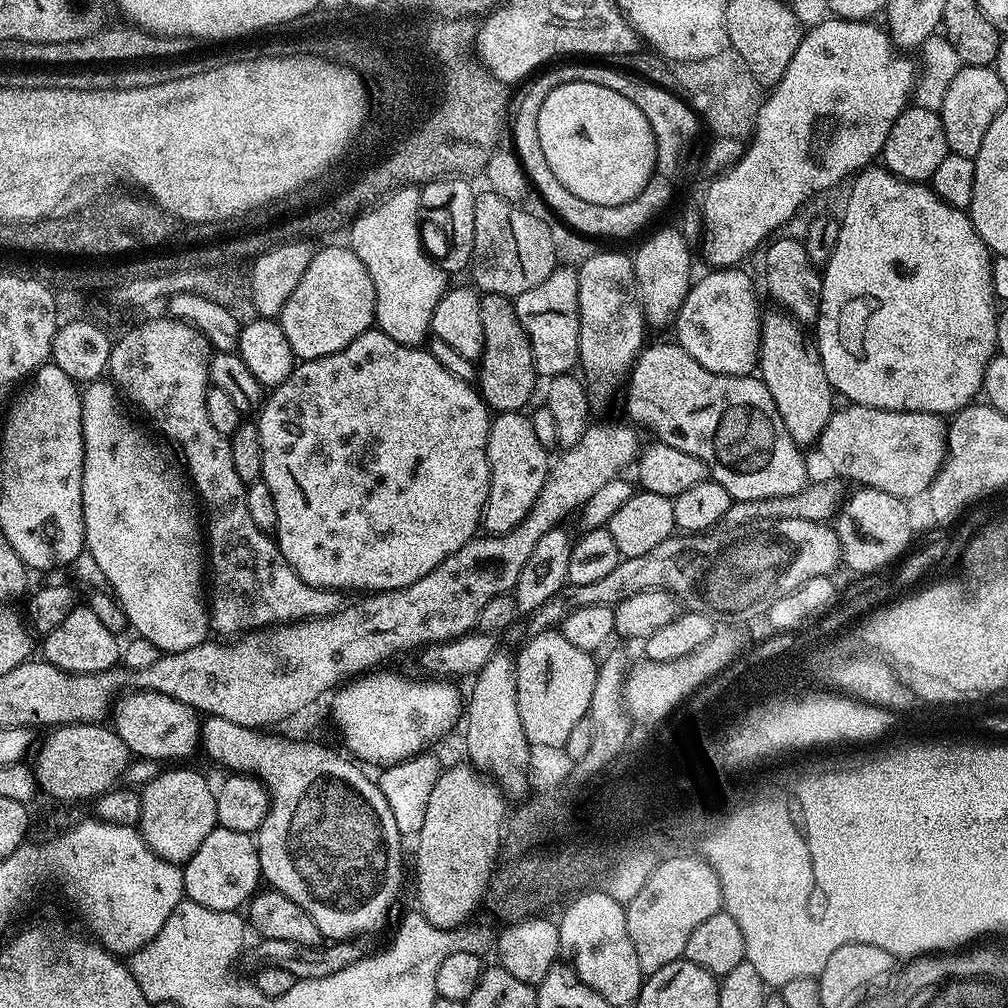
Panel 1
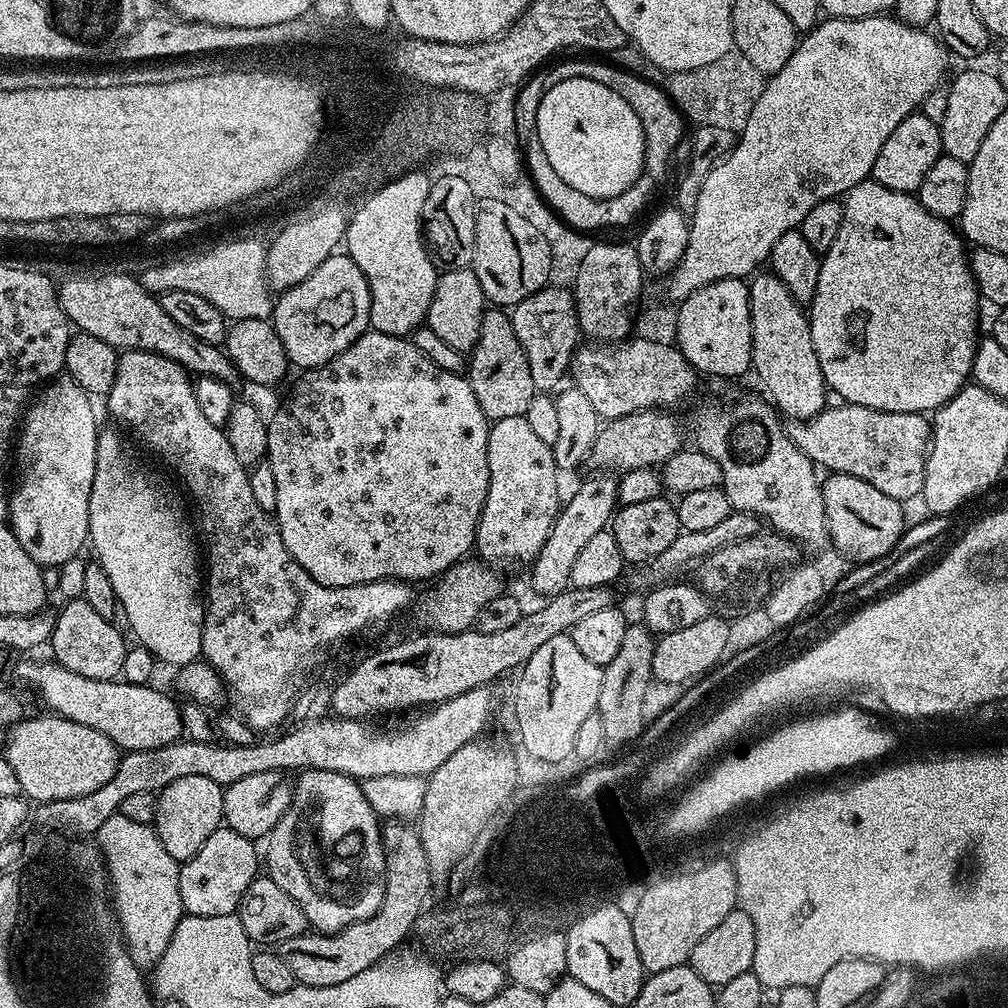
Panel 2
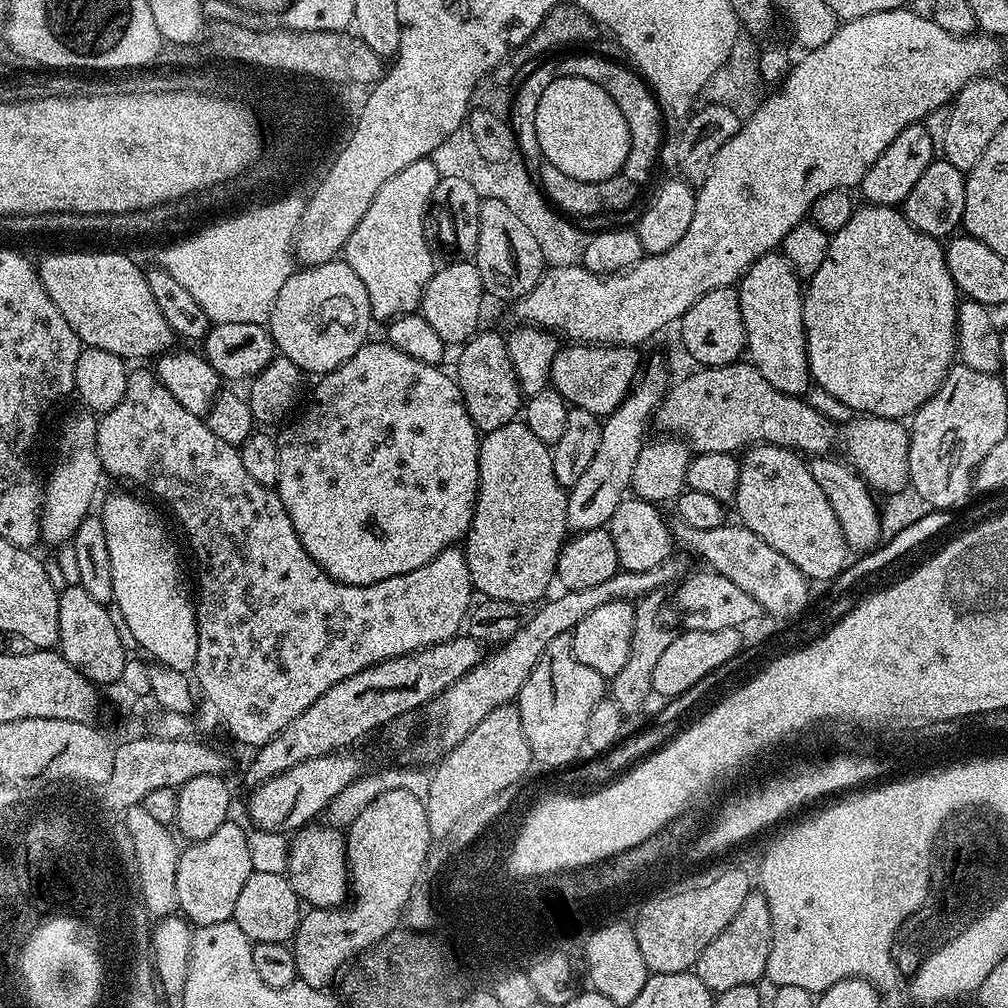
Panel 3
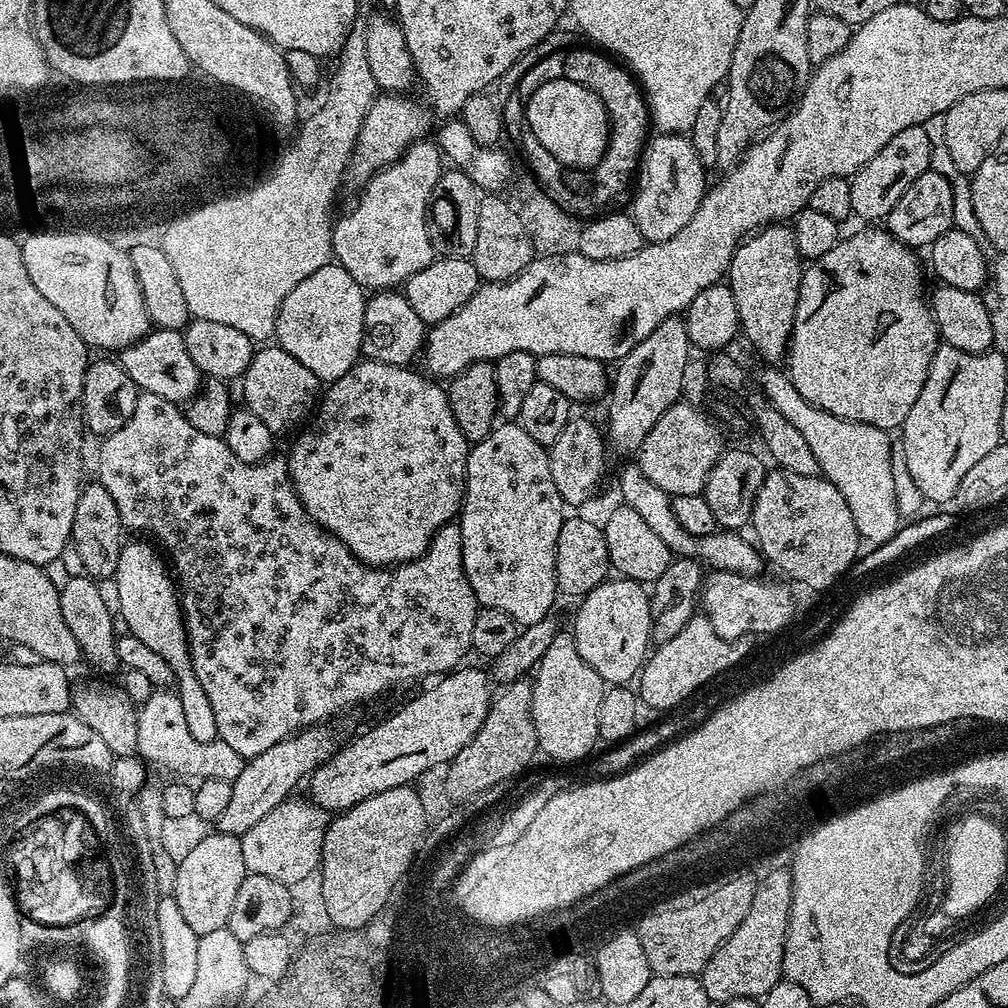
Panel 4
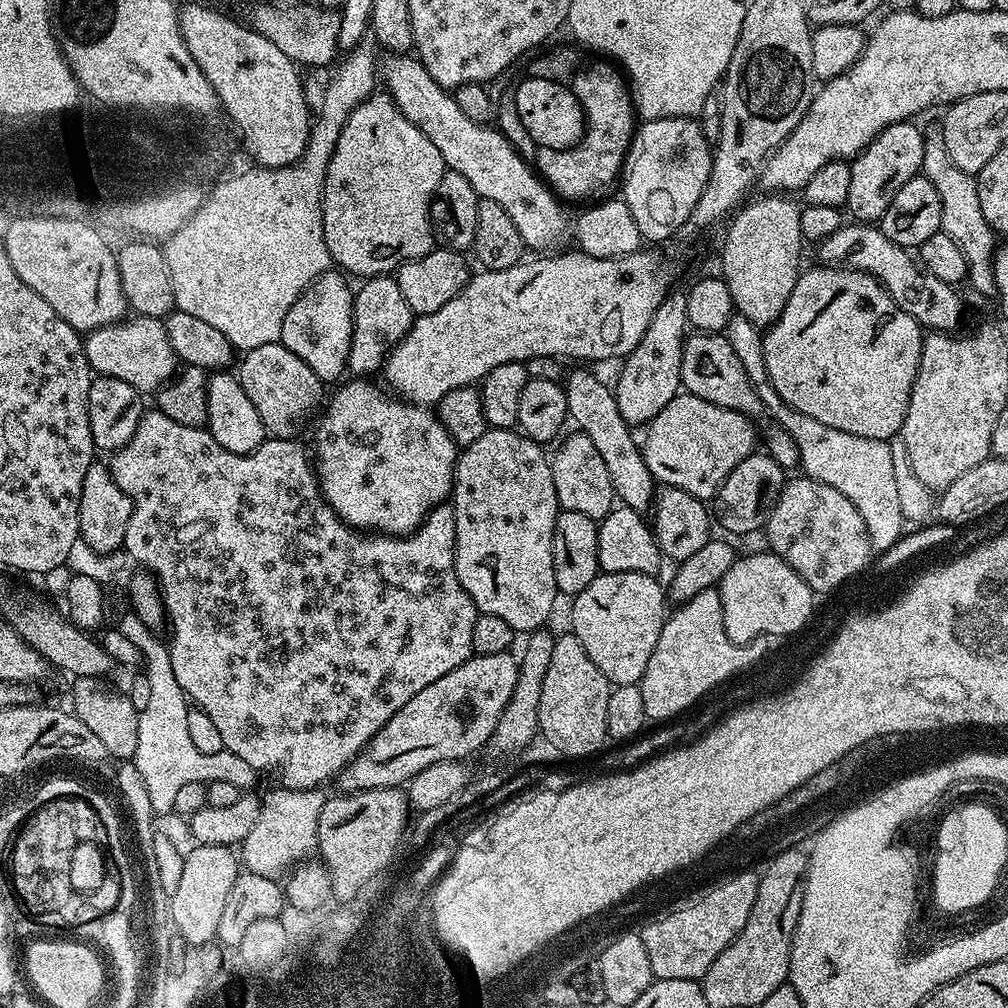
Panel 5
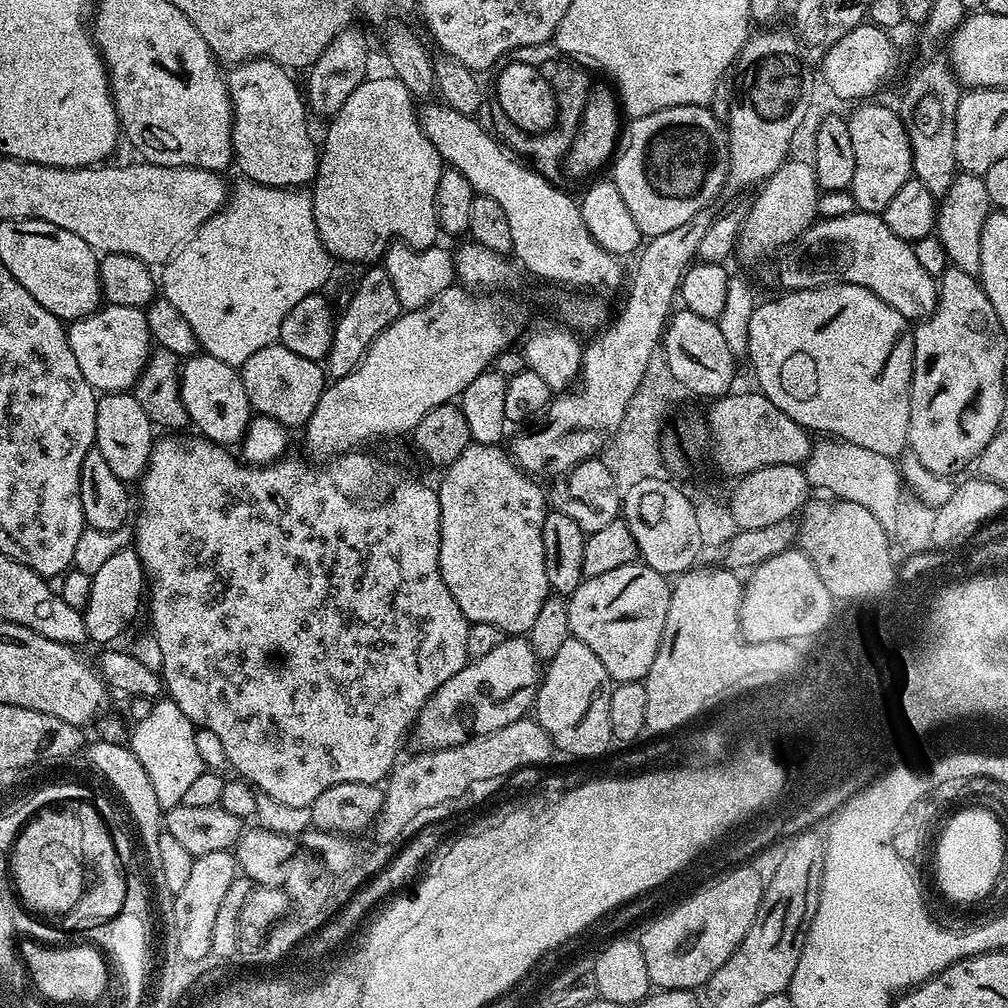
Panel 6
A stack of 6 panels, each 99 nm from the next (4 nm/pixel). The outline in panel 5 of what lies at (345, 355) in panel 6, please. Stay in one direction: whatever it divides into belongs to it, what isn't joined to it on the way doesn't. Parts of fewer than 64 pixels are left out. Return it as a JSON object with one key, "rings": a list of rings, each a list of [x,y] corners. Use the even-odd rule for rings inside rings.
{"rings":[[[391,275],[369,276],[364,284],[354,292],[352,301],[352,341],[348,354],[347,371],[353,377],[364,378],[381,367],[388,358],[388,353],[395,348],[412,325],[414,314],[410,310],[410,302],[402,298],[402,290],[398,290],[398,282]]]}

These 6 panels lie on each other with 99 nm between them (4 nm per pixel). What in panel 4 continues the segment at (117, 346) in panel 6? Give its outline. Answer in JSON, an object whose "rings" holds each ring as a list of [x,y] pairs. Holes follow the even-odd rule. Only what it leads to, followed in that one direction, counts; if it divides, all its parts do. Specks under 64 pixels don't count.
{"rings":[[[175,328],[149,331],[139,342],[119,353],[118,363],[126,370],[126,374],[130,374],[140,392],[158,394],[158,398],[166,398],[181,406],[187,405],[202,387],[198,366],[194,366],[194,361],[186,351],[183,331]]]}

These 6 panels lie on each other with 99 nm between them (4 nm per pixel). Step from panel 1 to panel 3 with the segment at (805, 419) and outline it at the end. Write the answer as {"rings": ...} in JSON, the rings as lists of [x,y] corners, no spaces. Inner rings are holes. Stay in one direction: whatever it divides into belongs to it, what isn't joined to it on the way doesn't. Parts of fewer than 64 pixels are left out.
{"rings":[[[779,251],[759,256],[738,281],[746,356],[752,365],[787,396],[803,397],[810,388],[808,335],[804,333],[802,280]]]}

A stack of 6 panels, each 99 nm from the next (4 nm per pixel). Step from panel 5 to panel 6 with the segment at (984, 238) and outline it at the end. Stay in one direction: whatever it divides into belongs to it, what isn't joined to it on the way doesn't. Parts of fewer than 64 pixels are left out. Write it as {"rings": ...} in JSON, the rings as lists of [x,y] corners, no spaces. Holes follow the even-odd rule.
{"rings":[[[961,171],[957,173],[952,180],[951,186],[948,187],[947,194],[941,197],[937,211],[936,234],[940,237],[943,248],[948,254],[951,265],[960,270],[965,270],[971,276],[977,277],[981,268],[981,232],[985,220],[992,211],[992,203],[987,193],[986,184],[981,175]]]}

